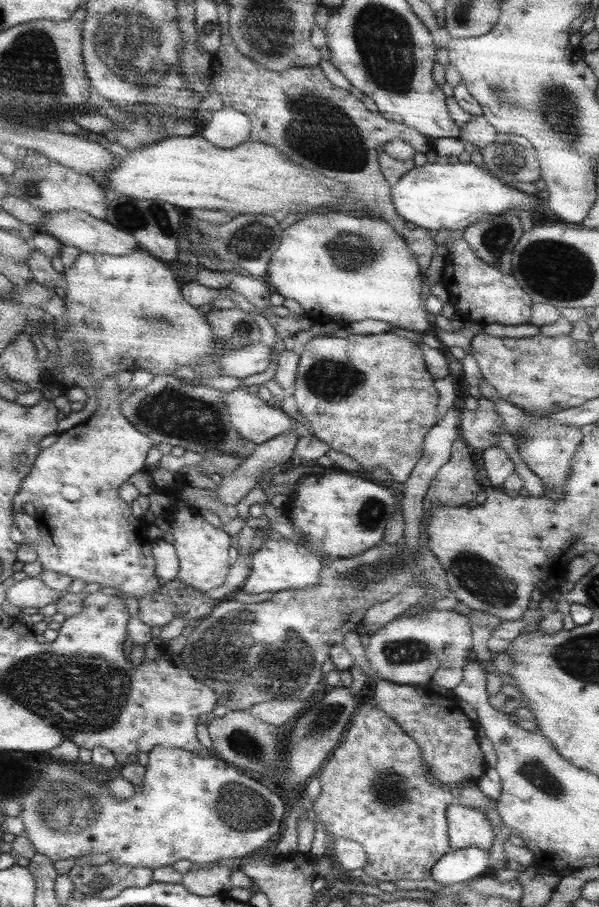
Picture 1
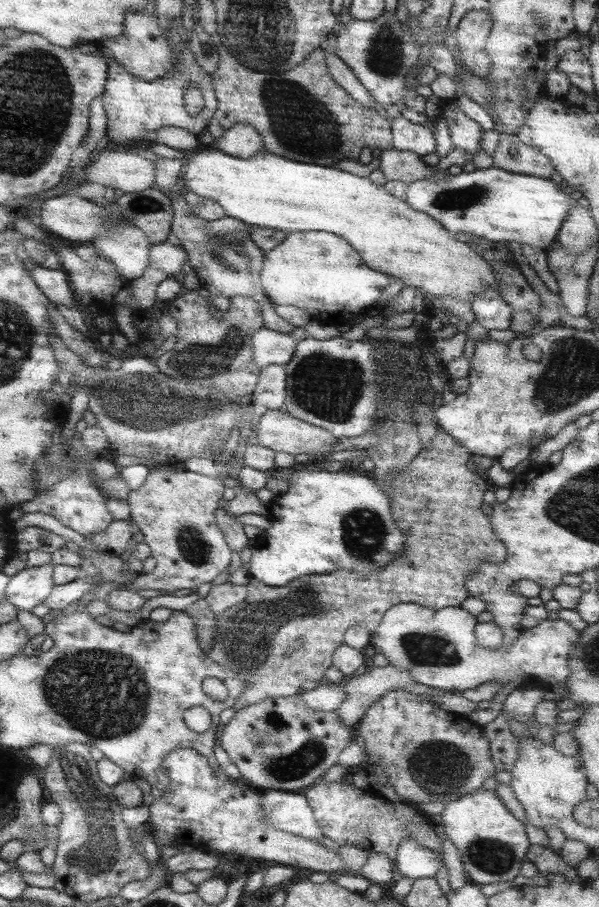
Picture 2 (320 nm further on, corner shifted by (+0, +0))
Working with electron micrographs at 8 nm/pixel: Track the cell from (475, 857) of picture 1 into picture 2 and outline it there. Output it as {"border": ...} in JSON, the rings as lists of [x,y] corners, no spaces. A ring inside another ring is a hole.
{"border":[[[403,839],[394,856],[396,872],[411,880],[433,877],[440,867],[439,857],[414,839]]]}

